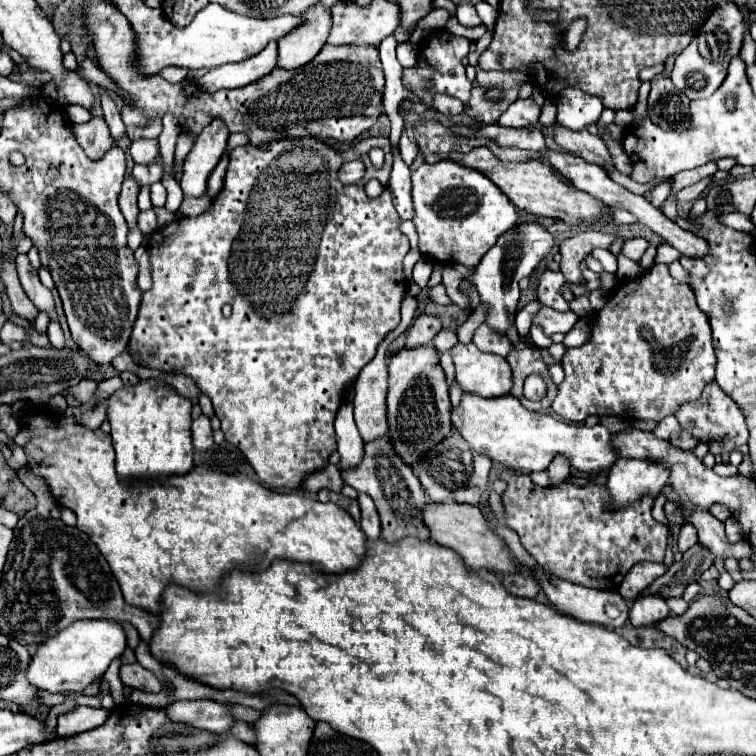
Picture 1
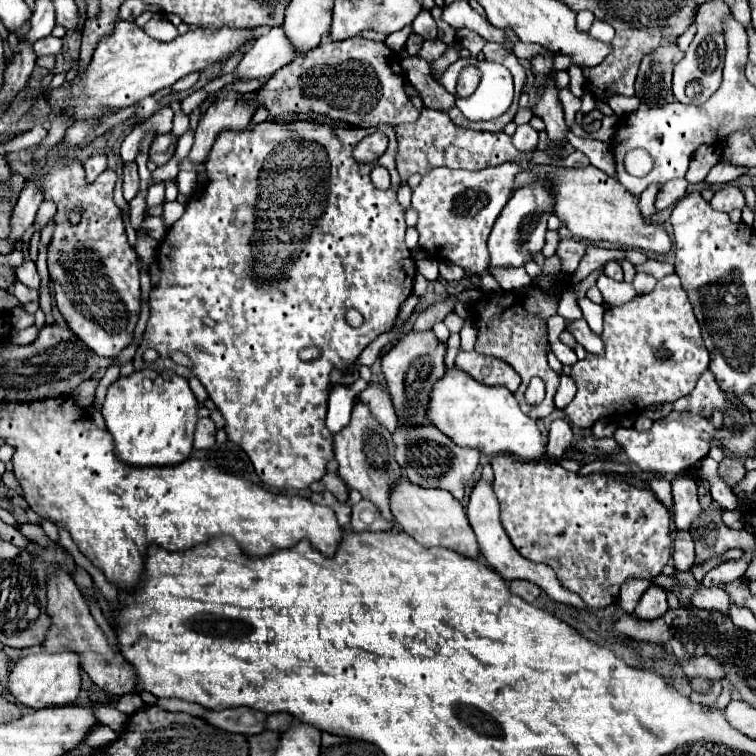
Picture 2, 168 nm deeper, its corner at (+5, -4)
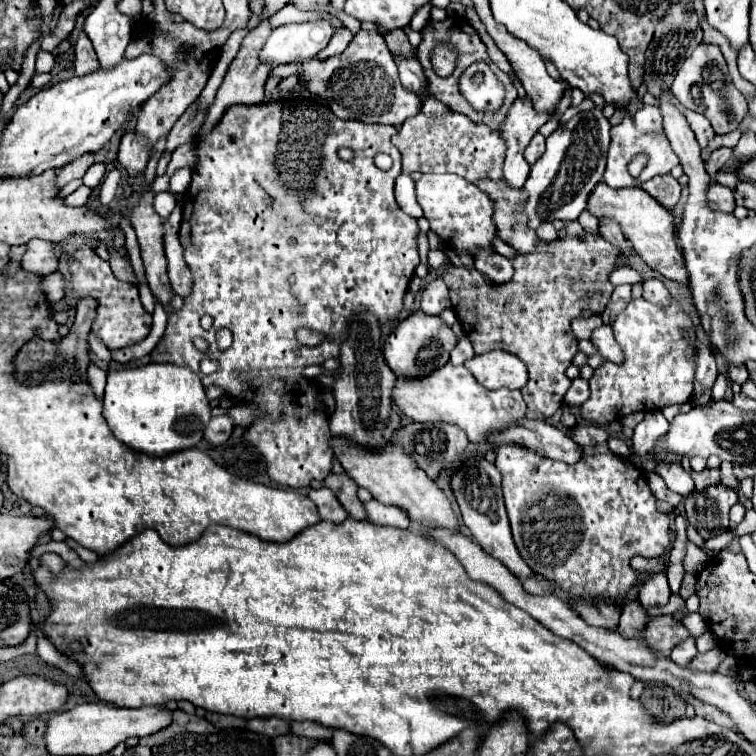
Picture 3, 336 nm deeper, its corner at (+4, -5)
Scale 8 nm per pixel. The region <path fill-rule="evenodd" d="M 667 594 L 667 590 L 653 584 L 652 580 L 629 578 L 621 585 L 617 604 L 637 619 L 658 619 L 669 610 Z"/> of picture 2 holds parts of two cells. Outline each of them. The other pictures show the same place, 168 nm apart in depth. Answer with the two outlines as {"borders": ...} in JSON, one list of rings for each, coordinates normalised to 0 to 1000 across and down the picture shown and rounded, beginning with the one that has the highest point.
{"borders":[[[[832,765],[825,769],[819,782],[816,799],[829,812],[839,812],[840,804],[849,790],[849,786],[862,774],[862,767],[851,765]]],[[[866,772],[860,774],[849,786],[837,813],[849,820],[870,819],[874,813],[880,813],[885,807],[882,786],[884,782],[878,778]]]]}

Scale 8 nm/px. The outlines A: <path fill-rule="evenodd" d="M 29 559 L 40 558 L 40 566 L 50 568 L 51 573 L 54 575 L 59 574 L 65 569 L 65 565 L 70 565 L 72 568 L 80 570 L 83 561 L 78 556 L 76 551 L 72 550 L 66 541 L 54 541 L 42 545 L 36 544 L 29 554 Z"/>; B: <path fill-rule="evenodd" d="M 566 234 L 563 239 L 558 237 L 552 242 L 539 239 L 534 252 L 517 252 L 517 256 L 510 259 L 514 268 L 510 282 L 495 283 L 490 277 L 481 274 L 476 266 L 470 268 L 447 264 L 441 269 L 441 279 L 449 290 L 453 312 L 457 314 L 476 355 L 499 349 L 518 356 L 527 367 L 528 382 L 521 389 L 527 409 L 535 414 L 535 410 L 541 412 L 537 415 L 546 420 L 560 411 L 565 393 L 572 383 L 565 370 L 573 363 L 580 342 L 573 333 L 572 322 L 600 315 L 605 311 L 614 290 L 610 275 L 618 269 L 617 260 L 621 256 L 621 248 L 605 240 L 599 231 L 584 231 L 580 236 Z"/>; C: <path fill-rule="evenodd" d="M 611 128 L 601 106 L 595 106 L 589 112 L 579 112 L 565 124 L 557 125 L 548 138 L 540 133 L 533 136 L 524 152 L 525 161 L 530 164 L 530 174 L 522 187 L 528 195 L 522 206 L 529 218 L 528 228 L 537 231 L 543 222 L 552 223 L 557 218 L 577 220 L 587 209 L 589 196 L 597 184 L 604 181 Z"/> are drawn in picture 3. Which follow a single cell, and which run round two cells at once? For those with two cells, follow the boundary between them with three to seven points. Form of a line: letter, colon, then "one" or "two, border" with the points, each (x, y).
A: two, border (39, 557), (43, 553), (54, 552), (66, 564)
B: one
C: two, border (546, 138), (545, 150), (535, 163), (530, 166)

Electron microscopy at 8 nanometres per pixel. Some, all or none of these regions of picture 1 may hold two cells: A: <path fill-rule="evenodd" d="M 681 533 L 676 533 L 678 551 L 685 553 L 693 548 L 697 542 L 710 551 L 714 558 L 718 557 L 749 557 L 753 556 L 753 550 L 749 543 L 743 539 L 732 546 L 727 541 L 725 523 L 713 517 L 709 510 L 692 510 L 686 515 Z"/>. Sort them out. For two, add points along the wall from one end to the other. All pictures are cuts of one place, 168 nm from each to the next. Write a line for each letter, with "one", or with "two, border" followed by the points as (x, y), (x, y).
A: two, border (686, 519), (696, 530), (698, 541)

